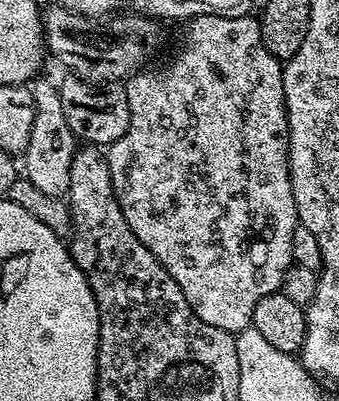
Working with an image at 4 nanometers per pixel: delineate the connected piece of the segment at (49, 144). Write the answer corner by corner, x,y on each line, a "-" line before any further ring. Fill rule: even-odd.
36,80
31,87
35,115
29,145
23,153
24,174
33,185
37,186
37,189
40,189
41,193
62,198
68,191
69,170
72,169
72,158
77,150
77,140
65,119
58,86
54,82
51,84
41,80

